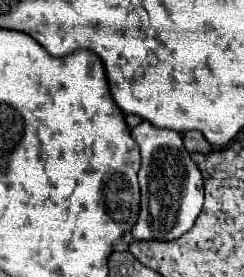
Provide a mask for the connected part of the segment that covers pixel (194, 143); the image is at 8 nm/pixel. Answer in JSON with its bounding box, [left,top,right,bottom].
[183,132,213,154]

